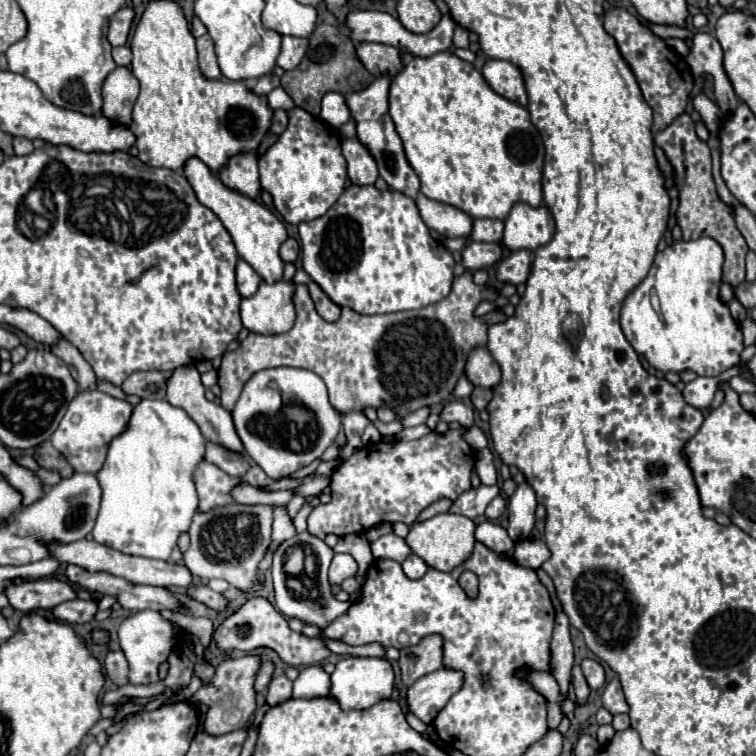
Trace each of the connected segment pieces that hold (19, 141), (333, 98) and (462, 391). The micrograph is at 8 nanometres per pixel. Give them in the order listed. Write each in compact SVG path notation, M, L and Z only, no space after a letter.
M14 137L14 153L16 155L28 155L34 151L34 145L30 139L24 137Z
M326 93L322 101L322 113L320 119L330 125L332 129L338 129L350 119L350 111L344 103L344 97L340 93Z
M460 377L458 385L456 385L456 389L454 389L454 395L456 395L458 399L466 399L466 397L470 397L472 389L474 389L474 385L472 385L466 377Z

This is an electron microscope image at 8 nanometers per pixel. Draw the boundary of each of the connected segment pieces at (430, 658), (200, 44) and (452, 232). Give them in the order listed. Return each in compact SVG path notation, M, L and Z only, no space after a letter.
M438 635L422 639L418 645L400 651L398 659L400 679L404 687L410 687L420 677L442 667L442 639Z
M202 35L196 39L196 47L198 47L198 65L200 71L204 75L204 79L222 79L222 71L216 63L216 53L214 53L214 43L210 39L210 35Z
M422 193L416 199L418 211L424 223L446 237L470 237L472 233L472 217L452 205L432 201Z

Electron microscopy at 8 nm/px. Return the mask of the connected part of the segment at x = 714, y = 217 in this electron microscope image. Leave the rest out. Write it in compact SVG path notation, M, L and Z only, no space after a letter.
M682 113L670 127L654 135L654 143L666 153L670 165L676 169L676 187L678 187L678 211L676 223L682 229L684 241L696 237L712 237L724 249L724 267L722 267L722 281L730 283L732 287L744 281L744 257L748 253L748 245L740 231L734 225L734 217L728 205L724 205L714 187L712 167L710 167L710 149L704 141L698 139L695 124L688 113Z

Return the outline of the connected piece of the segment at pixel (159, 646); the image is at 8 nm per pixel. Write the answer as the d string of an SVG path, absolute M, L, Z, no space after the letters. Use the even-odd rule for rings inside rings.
M138 611L130 615L118 631L120 637L120 649L124 651L128 665L130 665L130 675L128 683L130 685L146 685L146 683L158 683L158 665L166 661L168 653L176 647L176 641L172 639L172 625L170 621L162 619L158 611Z

